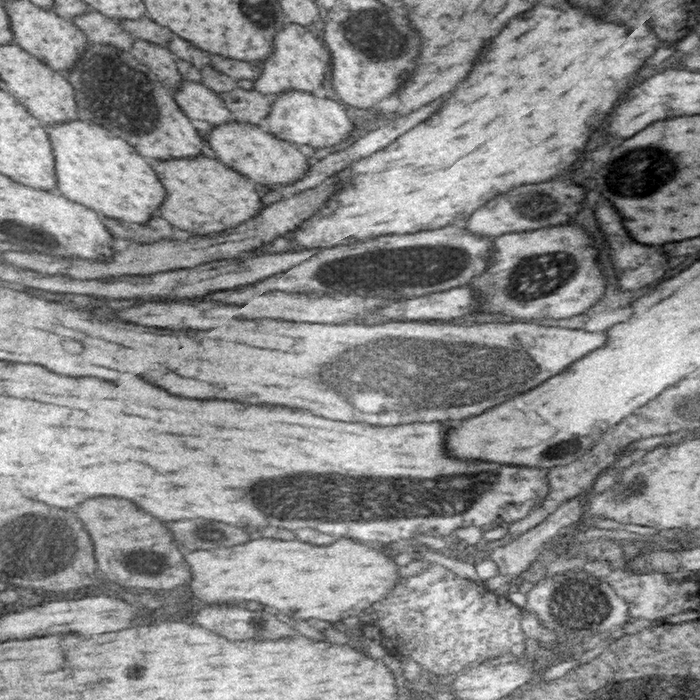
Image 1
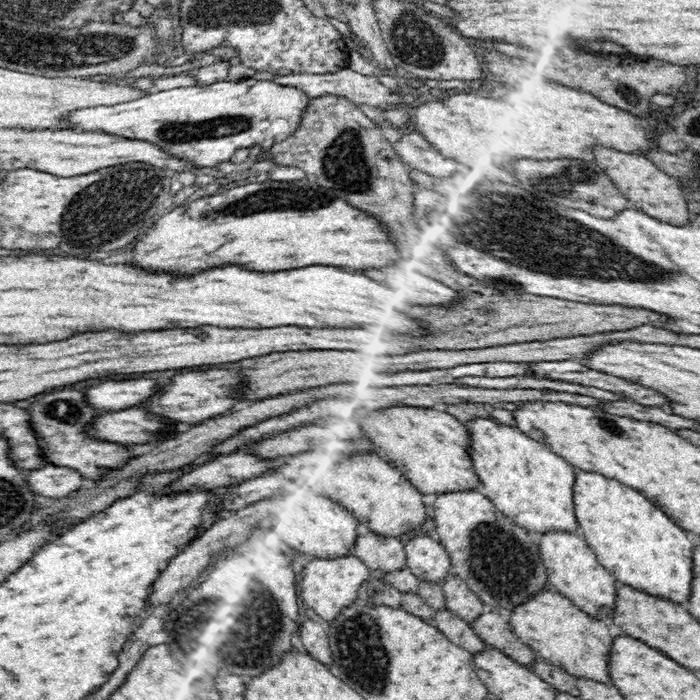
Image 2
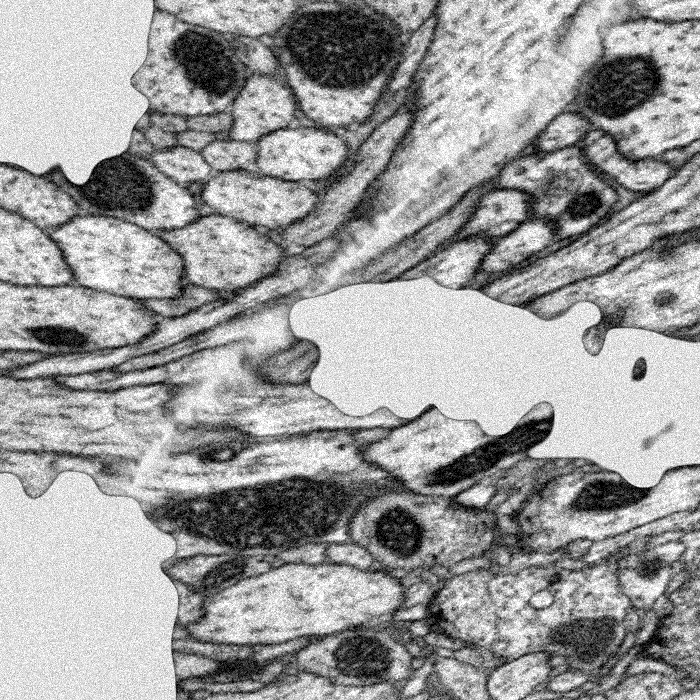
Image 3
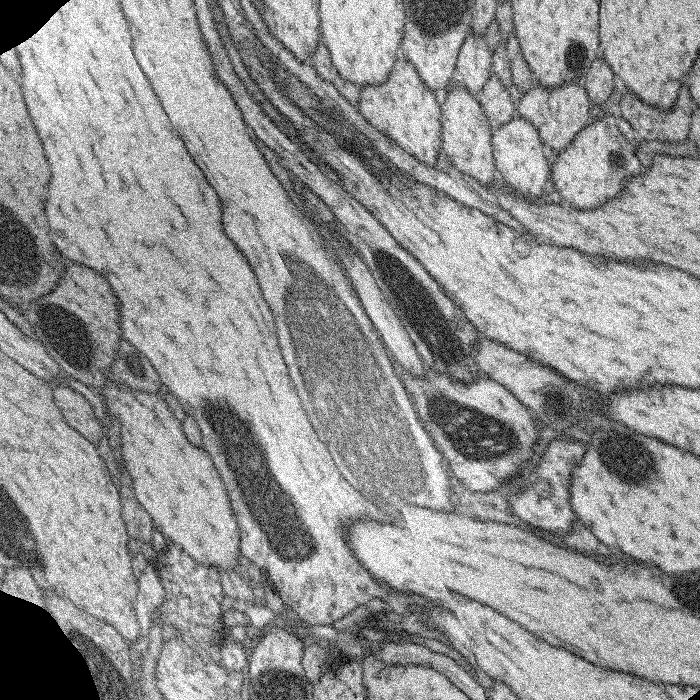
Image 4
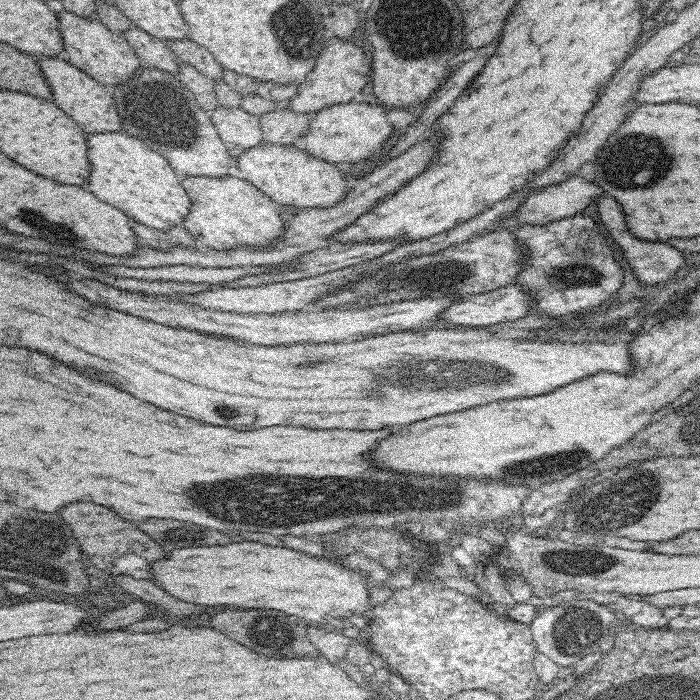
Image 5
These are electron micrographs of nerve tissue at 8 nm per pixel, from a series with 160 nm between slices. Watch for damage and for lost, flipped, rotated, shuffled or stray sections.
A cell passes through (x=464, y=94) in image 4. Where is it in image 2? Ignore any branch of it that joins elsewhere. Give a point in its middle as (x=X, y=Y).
(x=377, y=493)

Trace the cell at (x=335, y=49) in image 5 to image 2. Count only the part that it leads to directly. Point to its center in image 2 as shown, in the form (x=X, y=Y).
(x=330, y=587)

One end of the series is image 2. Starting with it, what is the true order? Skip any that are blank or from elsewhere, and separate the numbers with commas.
2, 3, 5, 1, 4

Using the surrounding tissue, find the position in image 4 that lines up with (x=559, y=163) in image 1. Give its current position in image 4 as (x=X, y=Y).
(x=607, y=397)

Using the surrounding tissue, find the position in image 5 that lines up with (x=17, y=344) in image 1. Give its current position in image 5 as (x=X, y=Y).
(x=15, y=323)

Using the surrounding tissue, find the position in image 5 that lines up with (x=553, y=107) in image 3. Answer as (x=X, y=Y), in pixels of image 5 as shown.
(x=590, y=162)

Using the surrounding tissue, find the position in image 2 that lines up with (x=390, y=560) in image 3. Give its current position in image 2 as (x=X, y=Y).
(x=376, y=139)

